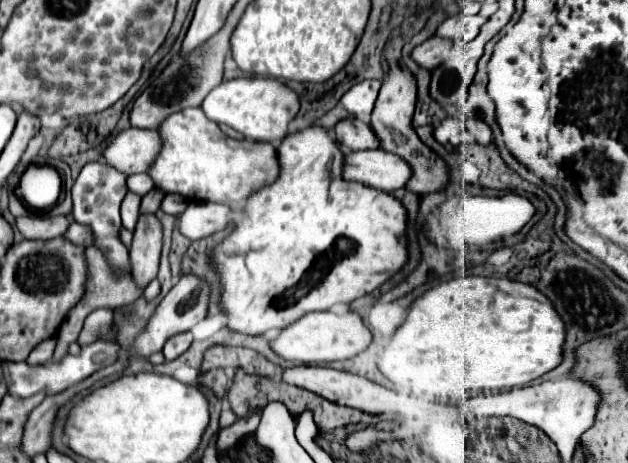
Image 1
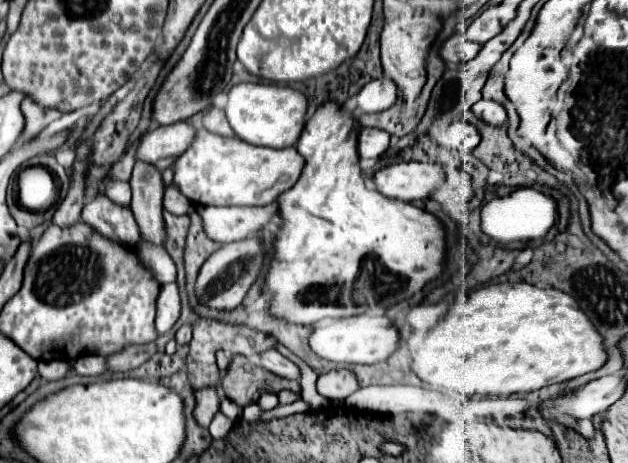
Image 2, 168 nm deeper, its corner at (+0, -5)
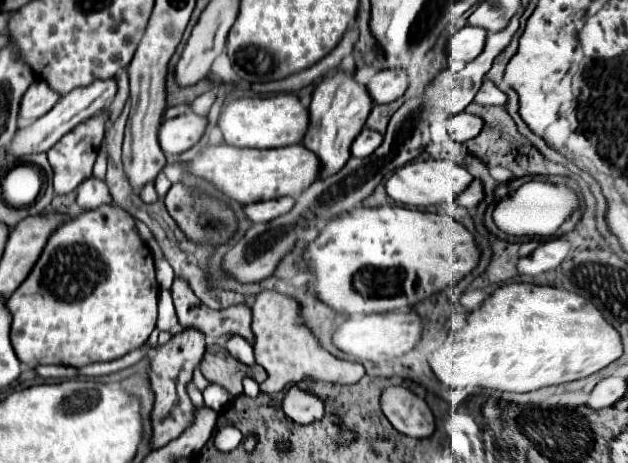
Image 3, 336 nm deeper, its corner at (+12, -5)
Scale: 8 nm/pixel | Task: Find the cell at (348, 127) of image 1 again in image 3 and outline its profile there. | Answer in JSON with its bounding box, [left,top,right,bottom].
[351,128,382,158]

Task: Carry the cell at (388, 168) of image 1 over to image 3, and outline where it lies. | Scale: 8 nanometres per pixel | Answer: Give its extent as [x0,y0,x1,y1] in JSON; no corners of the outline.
[386,160,472,206]

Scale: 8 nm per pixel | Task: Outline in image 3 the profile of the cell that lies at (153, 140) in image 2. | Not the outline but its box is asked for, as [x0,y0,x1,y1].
[158,110,208,156]

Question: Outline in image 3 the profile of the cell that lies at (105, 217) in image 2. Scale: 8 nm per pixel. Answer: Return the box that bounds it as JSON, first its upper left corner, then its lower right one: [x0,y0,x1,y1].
[76,176,112,210]

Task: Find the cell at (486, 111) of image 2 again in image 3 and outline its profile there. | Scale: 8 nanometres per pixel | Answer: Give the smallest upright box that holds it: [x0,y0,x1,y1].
[474,78,508,106]

